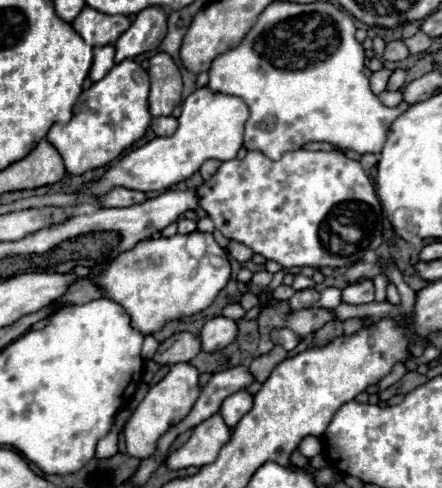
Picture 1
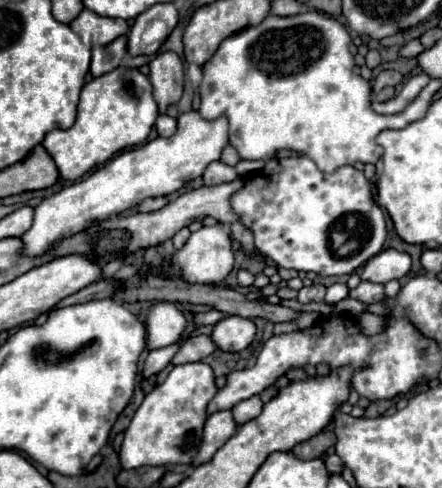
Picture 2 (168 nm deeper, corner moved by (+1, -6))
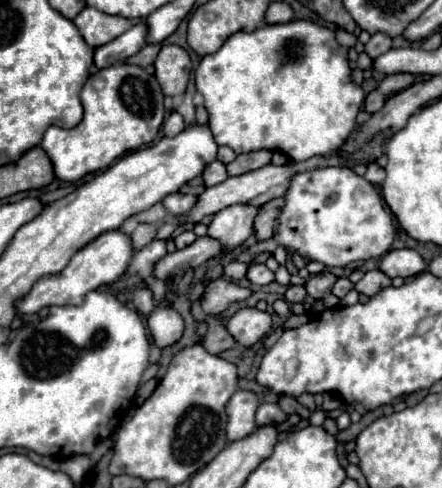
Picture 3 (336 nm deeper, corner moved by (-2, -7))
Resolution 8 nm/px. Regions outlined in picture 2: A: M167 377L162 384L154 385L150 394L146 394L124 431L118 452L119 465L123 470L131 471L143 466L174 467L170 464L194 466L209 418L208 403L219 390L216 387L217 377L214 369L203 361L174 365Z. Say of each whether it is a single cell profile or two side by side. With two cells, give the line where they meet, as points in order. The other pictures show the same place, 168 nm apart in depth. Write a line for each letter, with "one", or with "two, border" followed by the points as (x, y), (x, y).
A: one

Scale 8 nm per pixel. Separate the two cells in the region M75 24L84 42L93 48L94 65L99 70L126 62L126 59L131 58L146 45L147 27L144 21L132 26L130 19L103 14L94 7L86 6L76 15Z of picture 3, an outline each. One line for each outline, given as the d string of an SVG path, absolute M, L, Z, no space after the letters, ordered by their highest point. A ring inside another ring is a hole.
M88 6L76 15L75 24L84 42L93 50L119 38L119 35L123 35L132 26L130 19L103 14Z
M143 21L131 26L119 38L94 49L94 65L97 69L106 69L116 63L126 62L146 45L147 27Z

